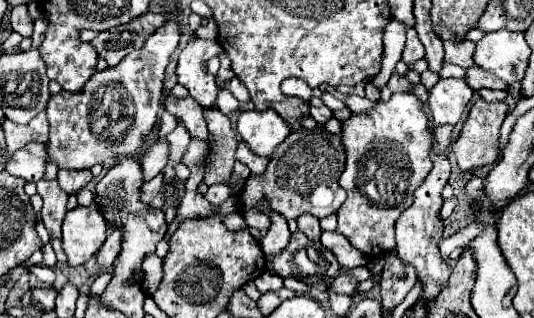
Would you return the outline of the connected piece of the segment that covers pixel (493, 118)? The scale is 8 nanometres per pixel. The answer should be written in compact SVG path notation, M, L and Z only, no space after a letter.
M477 99L469 111L469 117L459 133L459 139L451 145L459 169L469 171L473 167L493 165L499 157L499 127L507 115L507 103L487 103Z

